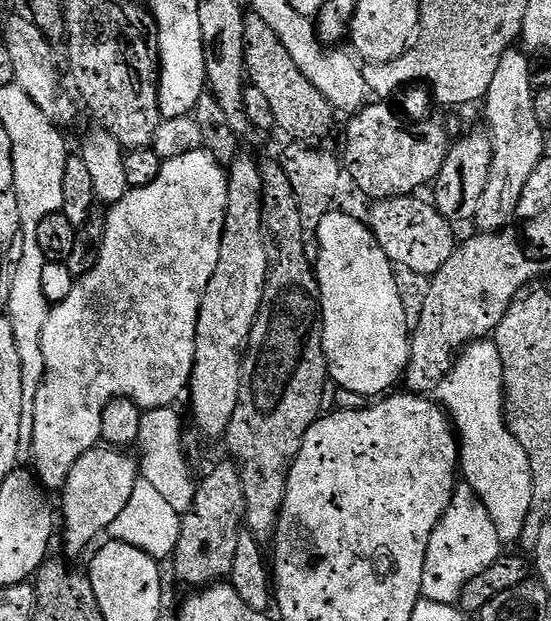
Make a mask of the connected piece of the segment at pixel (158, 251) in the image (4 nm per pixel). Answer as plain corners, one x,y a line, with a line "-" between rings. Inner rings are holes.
164,160
161,166
161,174
149,182
149,186
132,188
106,209
107,225
104,230
104,241
101,242
100,256
83,277
76,279
68,290
67,297
59,305
52,307
45,318
45,330
41,330
41,354
45,358
45,375
39,383
37,398
31,407
29,421
29,440
31,436
31,456
35,459
33,472
44,489
61,490
69,478
69,470
91,448
96,447
102,441
101,414
109,402
117,398
129,398
140,410
149,408
169,408
176,402
179,395
188,391
191,375
193,374
193,362
195,361
195,339
197,338
197,318
201,310
201,298
205,294
205,286
209,286
209,278
213,278
213,270
217,270
217,258
221,258
221,234
225,230
225,210
227,209
227,178
213,180
213,188
197,188
197,174
191,176
185,174
179,168
179,162

